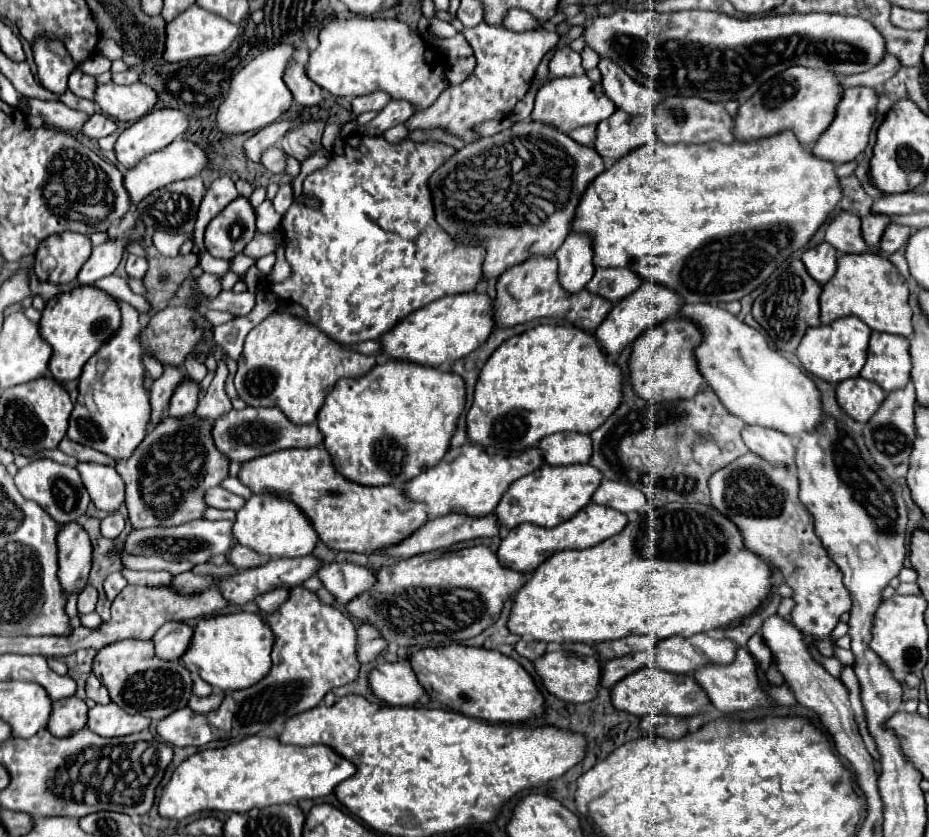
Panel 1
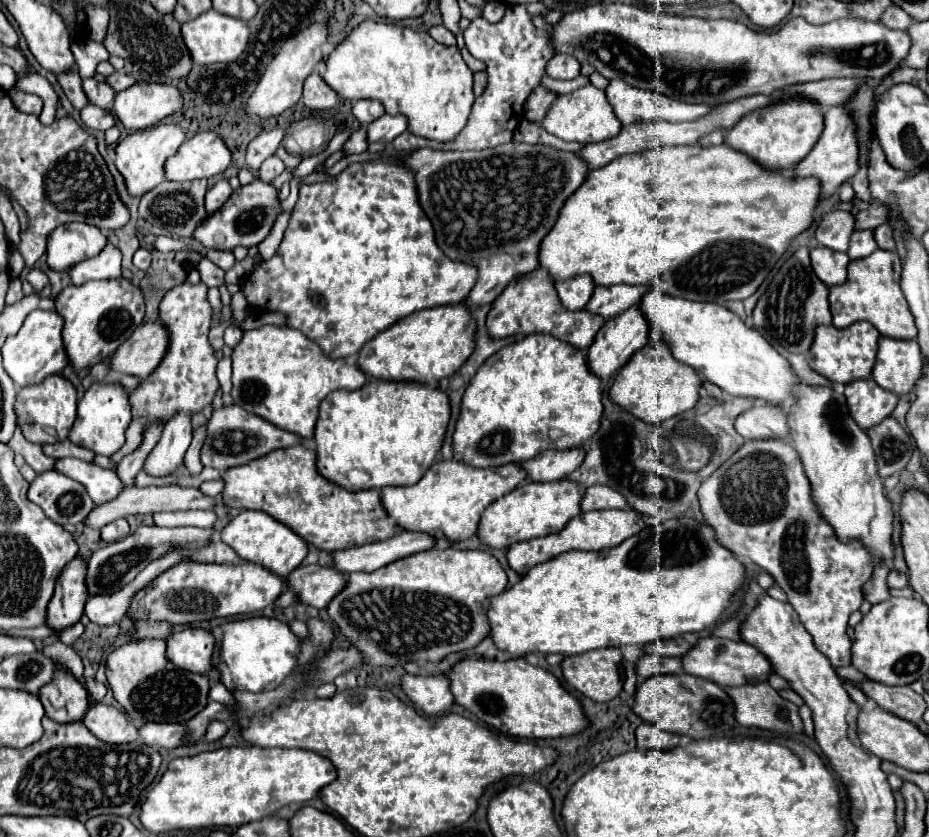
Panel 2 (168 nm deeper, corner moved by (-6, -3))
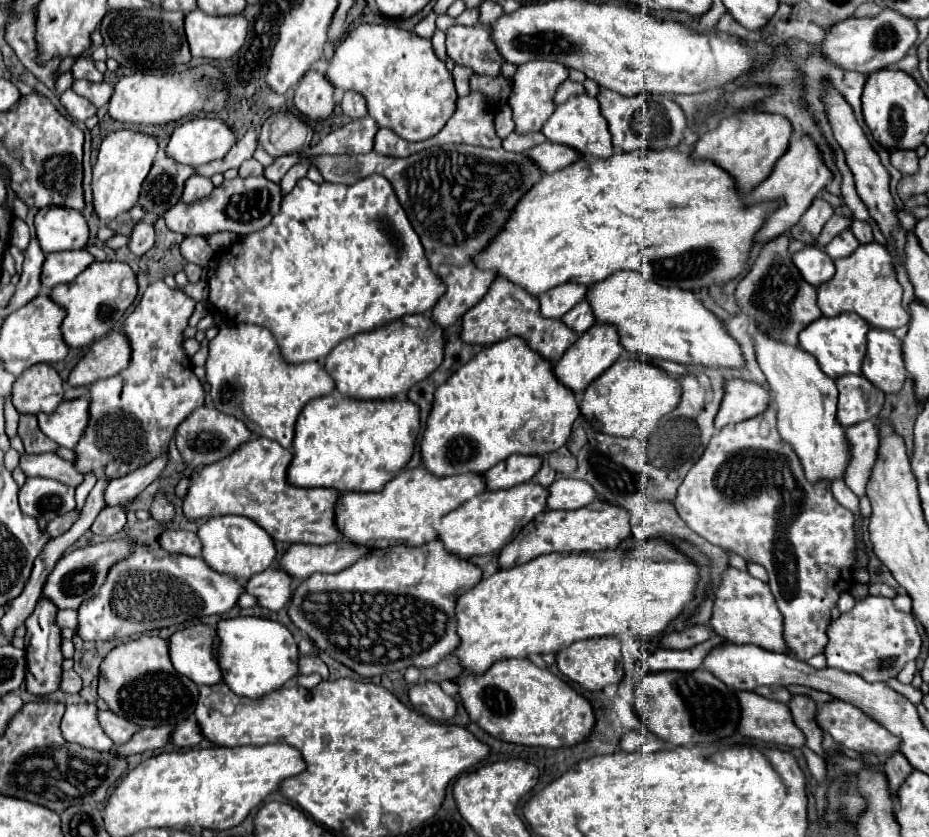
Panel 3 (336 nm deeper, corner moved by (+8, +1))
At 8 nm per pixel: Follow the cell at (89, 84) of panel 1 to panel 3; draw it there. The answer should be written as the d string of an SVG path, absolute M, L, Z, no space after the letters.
M78 79L72 83L72 89L86 97L92 105L96 107L102 107L108 103L110 95L112 95L112 87L108 83L92 83L92 81L86 81L86 79Z

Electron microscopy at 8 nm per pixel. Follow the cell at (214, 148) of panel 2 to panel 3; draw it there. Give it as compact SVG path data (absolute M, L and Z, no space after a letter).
M198 117L174 129L164 153L166 157L196 169L222 159L234 143L234 133L220 119Z

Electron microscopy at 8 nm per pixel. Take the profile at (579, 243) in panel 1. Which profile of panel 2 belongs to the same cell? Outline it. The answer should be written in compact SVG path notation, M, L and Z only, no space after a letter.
M580 275L576 279L568 279L568 281L560 281L556 285L556 291L560 295L560 301L566 309L570 311L580 311L586 307L588 299L594 293L594 281L588 279L586 275Z

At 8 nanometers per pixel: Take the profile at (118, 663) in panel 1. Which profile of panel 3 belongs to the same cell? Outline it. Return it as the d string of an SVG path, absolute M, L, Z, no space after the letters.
M142 635L114 647L104 657L100 665L98 695L116 715L140 727L158 727L174 725L194 715L198 685L174 669L168 657L168 641L154 635Z

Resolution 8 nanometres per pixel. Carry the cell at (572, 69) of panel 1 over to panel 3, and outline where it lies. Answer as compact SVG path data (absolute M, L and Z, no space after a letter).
M528 61L518 67L514 75L514 85L510 93L510 107L514 111L514 123L516 123L516 133L530 133L530 131L540 131L546 119L554 111L552 95L554 89L568 77L568 69L564 65L558 65L556 61Z

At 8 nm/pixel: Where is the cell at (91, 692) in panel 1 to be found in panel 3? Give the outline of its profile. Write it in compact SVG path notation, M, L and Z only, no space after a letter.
M74 669L64 671L64 675L62 675L62 691L66 691L66 693L80 693L82 691L82 679L78 677L78 673Z

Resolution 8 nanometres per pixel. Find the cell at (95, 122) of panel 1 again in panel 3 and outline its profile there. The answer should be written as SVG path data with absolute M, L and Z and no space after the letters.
M72 89L64 91L60 95L60 103L62 107L66 109L66 113L72 117L72 119L78 119L78 121L86 121L88 117L94 117L96 115L96 107L90 105L90 101L86 101L84 97L76 95Z

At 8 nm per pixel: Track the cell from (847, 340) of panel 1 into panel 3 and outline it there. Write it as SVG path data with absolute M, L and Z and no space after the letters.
M842 313L838 317L820 317L818 321L812 321L810 325L806 325L806 329L802 329L802 335L798 335L800 339L800 349L804 349L806 353L810 353L820 369L832 377L838 379L842 375L848 373L862 373L862 359L866 353L866 333L868 333L870 325L856 313Z

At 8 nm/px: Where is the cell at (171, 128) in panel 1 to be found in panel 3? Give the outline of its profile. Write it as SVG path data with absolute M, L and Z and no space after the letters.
M120 129L104 137L96 163L94 163L94 179L92 179L94 209L102 221L114 219L120 213L126 213L136 205L142 183L152 169L156 153L158 153L158 141L156 137L146 135L146 133Z

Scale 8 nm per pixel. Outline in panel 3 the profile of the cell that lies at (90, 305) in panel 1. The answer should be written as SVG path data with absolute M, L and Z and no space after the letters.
M94 261L74 281L56 285L50 291L50 297L56 301L56 305L60 305L66 311L66 317L60 325L64 343L70 349L78 349L78 347L92 345L92 339L98 341L100 337L110 333L126 313L128 305L134 301L136 291L138 285L136 285L134 271L126 263L118 263L118 261L102 261L102 263Z

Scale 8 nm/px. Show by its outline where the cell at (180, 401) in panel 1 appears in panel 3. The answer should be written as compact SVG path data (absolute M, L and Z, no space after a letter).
M168 453L156 457L150 465L144 465L144 469L136 469L136 473L112 479L106 489L106 507L120 505L140 495L152 481L156 481L162 475L166 463L168 463Z

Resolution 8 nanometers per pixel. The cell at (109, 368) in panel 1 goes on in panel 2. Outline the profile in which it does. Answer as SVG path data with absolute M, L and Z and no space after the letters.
M94 383L78 403L78 415L68 433L68 439L74 445L80 445L98 455L110 457L124 445L124 439L126 439L124 433L126 433L130 421L132 421L132 413L130 413L130 405L128 405L128 393L122 389L122 385Z

